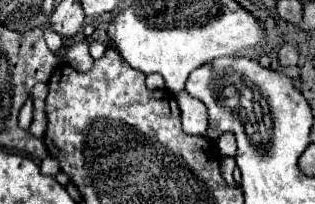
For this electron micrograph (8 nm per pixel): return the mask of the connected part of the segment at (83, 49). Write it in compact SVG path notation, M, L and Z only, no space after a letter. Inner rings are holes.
M85 41L71 45L71 47L69 47L69 53L67 53L67 57L65 57L65 61L67 61L71 67L79 69L79 71L91 69L93 59L91 59L91 55L89 55L89 45L87 45Z

